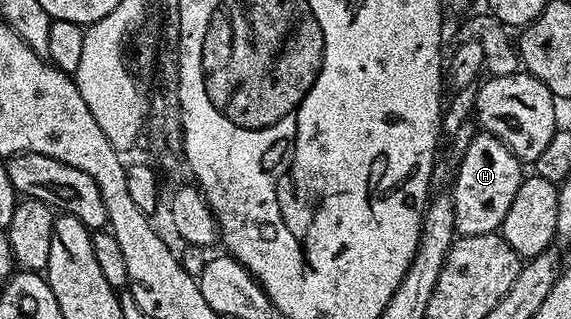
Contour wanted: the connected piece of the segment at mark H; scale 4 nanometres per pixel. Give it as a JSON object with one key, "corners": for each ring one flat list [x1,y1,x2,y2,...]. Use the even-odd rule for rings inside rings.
{"corners":[[476,133,460,155,460,166,456,168,456,182,452,189,457,236,491,235,503,228,506,213,510,213,510,201,514,201,514,193,518,193,520,188,520,170,520,160,509,147,498,141,498,137]]}

